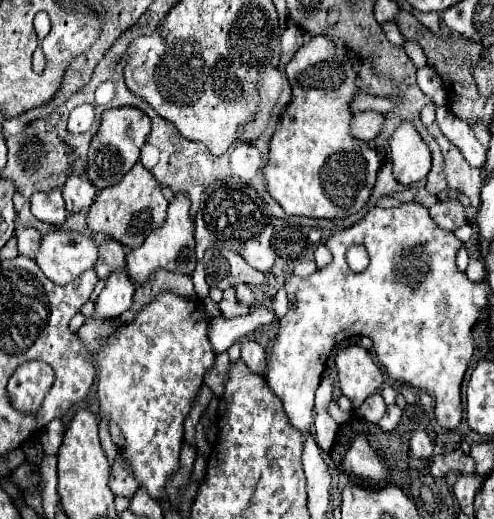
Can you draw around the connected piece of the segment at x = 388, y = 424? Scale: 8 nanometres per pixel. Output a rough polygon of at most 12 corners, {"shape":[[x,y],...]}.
{"shape":[[388,405],[386,415],[378,425],[392,431],[402,419],[402,409]]}

